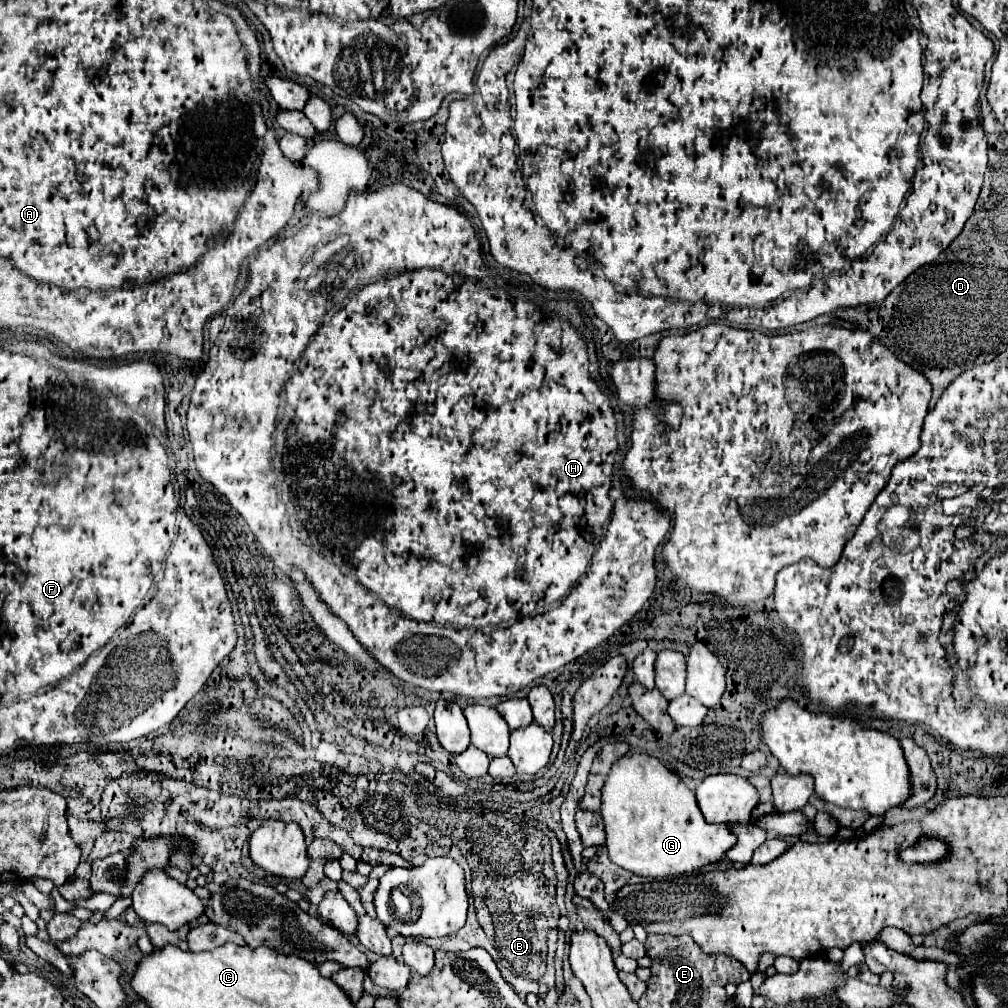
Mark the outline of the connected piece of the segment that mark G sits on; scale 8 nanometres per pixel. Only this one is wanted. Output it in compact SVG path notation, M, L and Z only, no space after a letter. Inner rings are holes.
M646 752L626 754L612 764L602 786L600 814L606 830L608 858L638 876L670 876L692 872L694 868L720 860L726 850L736 844L736 836L732 836L728 824L708 824L696 804L694 792L658 758Z

